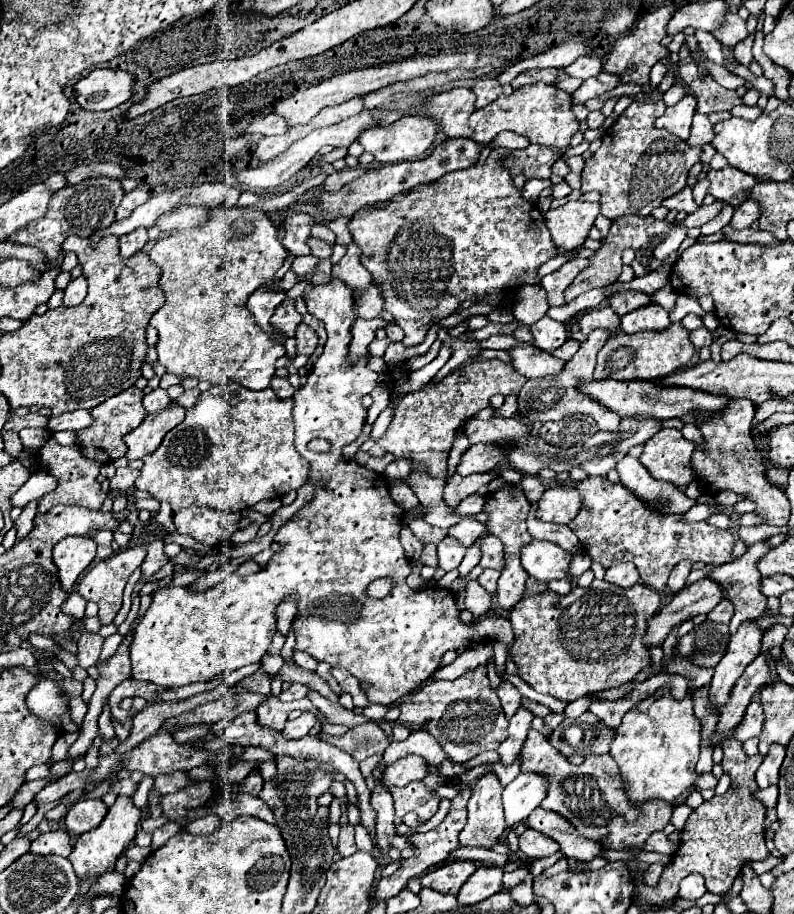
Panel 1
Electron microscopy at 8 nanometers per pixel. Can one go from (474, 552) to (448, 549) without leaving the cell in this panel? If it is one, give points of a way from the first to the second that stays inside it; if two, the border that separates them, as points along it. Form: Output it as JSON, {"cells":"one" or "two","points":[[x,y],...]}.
{"cells":"two","points":[[458,569],[460,563],[462,562],[465,556],[465,552],[467,550],[466,548]]}

